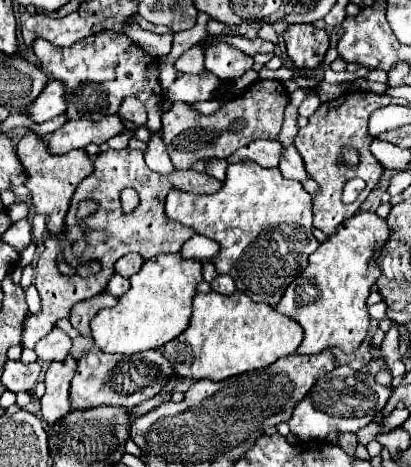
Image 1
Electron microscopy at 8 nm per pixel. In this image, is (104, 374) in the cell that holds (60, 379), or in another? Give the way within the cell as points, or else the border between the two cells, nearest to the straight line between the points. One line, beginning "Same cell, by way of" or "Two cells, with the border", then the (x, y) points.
Two cells, with the border (73, 410), (73, 408), (70, 406), (69, 401), (69, 387), (70, 382), (72, 381), (73, 375), (75, 374), (77, 368), (77, 361)

